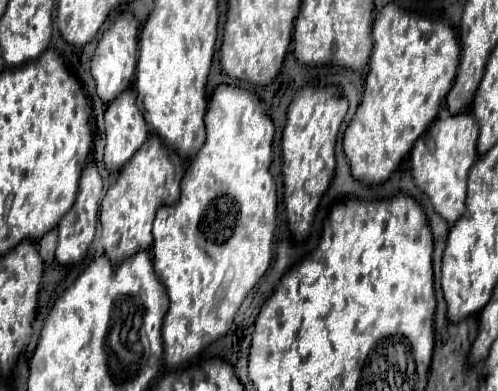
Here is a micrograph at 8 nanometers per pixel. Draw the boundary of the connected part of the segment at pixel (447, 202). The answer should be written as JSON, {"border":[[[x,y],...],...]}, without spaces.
{"border":[[[468,111],[460,115],[444,115],[432,123],[432,127],[418,139],[418,143],[410,153],[412,177],[416,187],[430,197],[436,213],[448,225],[454,225],[454,221],[458,221],[466,213],[468,171],[478,159],[476,139],[478,139],[478,123]]]}

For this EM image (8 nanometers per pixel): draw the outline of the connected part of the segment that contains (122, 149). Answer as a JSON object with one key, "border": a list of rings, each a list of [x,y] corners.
{"border":[[[132,89],[124,91],[118,99],[114,99],[108,105],[104,123],[106,123],[104,165],[110,173],[118,173],[148,139],[148,127],[146,121],[142,119],[142,113],[136,107]]]}

